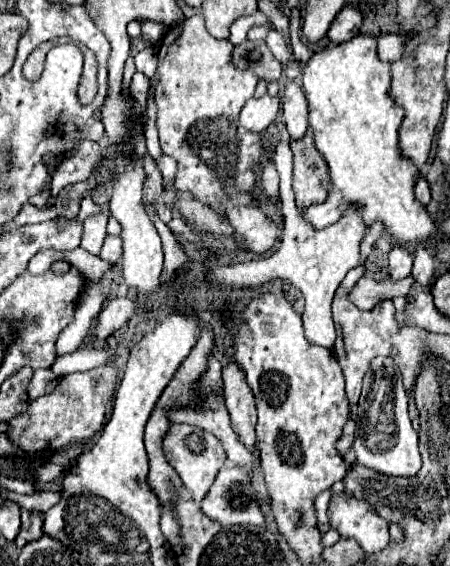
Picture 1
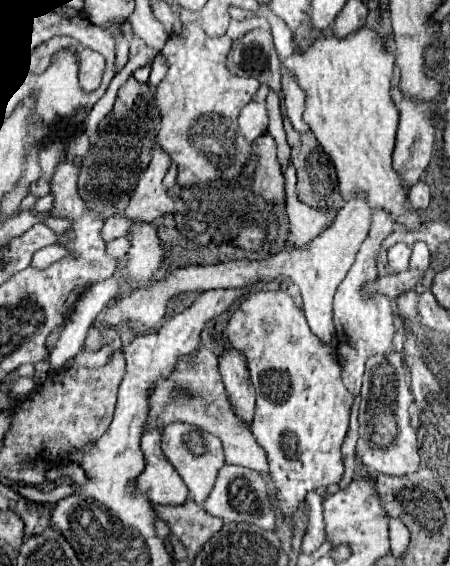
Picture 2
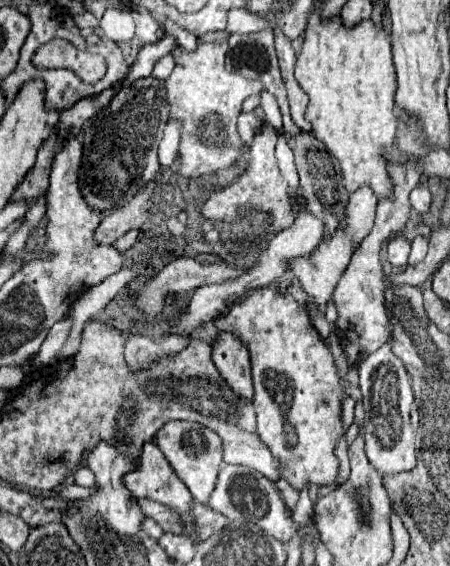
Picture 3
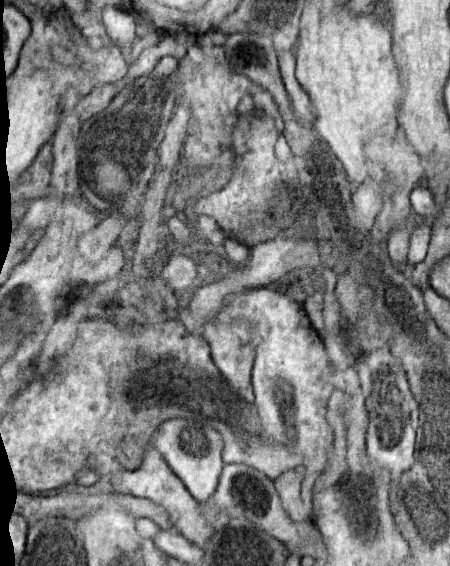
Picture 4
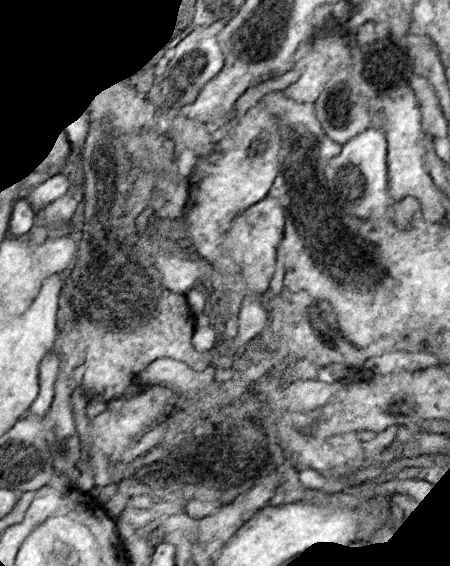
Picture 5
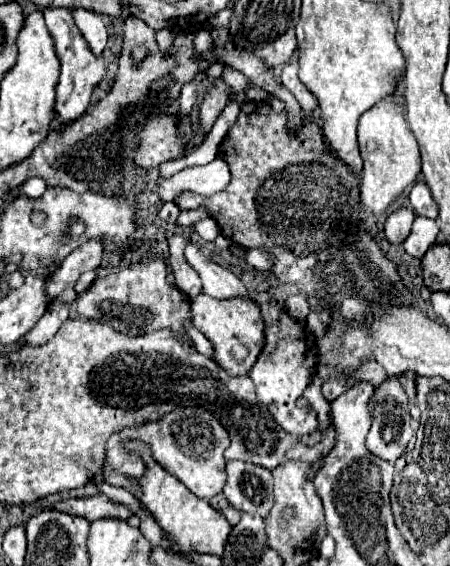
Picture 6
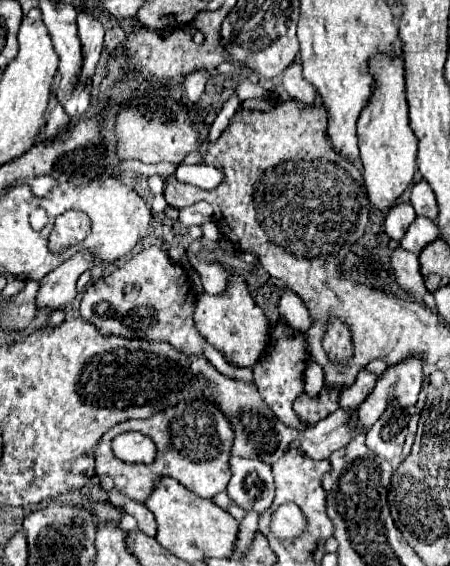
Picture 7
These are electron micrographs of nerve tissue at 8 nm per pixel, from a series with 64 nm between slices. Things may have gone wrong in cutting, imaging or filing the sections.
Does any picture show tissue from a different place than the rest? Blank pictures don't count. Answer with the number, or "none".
none

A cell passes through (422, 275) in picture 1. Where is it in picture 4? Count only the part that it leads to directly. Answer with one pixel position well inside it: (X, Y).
(419, 241)

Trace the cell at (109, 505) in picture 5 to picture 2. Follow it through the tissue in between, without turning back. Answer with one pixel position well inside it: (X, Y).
(159, 68)

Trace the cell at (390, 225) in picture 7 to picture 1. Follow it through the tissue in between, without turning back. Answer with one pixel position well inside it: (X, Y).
(401, 264)

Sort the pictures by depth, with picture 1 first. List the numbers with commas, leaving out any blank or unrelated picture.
1, 2, 3, 4, 5, 6, 7

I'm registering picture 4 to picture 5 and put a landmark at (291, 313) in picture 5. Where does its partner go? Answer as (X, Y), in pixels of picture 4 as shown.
(155, 303)

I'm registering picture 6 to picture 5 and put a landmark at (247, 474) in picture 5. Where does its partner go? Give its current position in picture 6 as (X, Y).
(85, 151)

